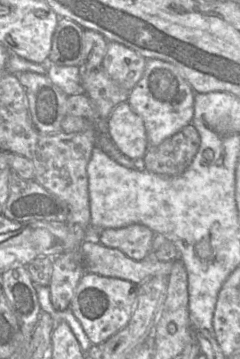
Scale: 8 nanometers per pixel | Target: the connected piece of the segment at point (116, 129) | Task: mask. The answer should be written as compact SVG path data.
M128 102L118 104L106 120L106 134L128 158L142 161L148 150L148 138L143 119Z

